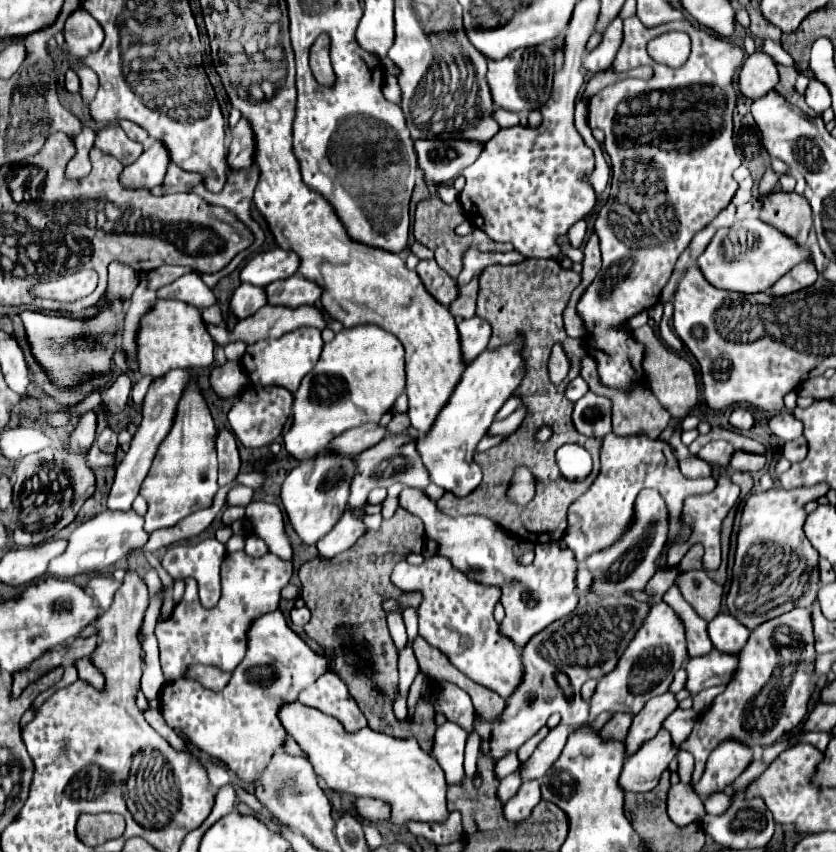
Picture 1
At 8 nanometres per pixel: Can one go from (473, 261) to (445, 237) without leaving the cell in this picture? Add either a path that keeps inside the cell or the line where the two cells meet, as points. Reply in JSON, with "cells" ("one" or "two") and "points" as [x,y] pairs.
{"cells":"two","points":[[457,278],[462,270],[464,253],[469,248],[475,247],[480,251],[500,253],[513,250]]}

